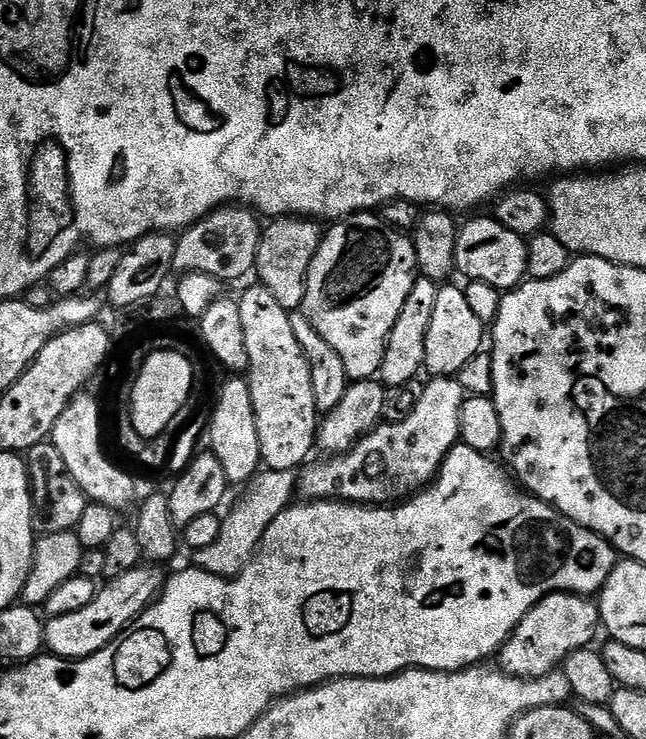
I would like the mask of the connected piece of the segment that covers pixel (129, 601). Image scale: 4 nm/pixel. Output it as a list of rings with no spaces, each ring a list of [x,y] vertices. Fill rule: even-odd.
[[[148,562],[141,563],[139,568],[108,580],[105,588],[103,585],[97,591],[96,597],[87,606],[82,606],[82,610],[74,610],[74,614],[51,617],[44,625],[47,651],[64,660],[81,660],[105,648],[160,595],[166,579],[166,572],[160,568],[163,567],[153,566]]]

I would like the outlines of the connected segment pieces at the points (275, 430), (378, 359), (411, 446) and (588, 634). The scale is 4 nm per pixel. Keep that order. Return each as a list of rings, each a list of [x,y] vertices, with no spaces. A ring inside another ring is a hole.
[[[263,286],[255,287],[239,293],[238,299],[242,314],[242,330],[246,330],[246,379],[250,386],[250,398],[254,402],[254,418],[258,422],[260,459],[265,469],[296,472],[309,459],[307,456],[311,454],[312,448],[314,452],[317,447],[318,413],[314,406],[314,386],[310,386],[310,362],[306,362],[306,354],[302,346],[298,346],[298,337],[290,326],[289,309],[283,308],[274,299],[274,294],[270,294],[270,290]]]
[[[372,210],[346,216],[329,228],[332,229],[323,233],[308,271],[302,311],[306,318],[310,318],[314,330],[334,346],[342,358],[342,366],[346,366],[349,381],[370,380],[379,373],[390,330],[394,330],[394,322],[398,322],[398,314],[402,314],[402,306],[406,306],[406,298],[418,279],[416,246],[409,237],[408,240],[404,237],[407,235],[401,229],[390,226],[383,215]]]
[[[429,379],[425,383],[422,399],[418,406],[414,406],[414,414],[410,414],[410,418],[393,424],[381,422],[350,450],[339,456],[320,458],[324,460],[317,464],[309,463],[298,476],[299,495],[308,500],[343,500],[349,504],[369,506],[392,506],[415,496],[436,479],[446,454],[460,440],[460,415],[465,399],[466,393],[462,390],[459,379]]]
[[[553,592],[523,616],[508,640],[498,649],[499,671],[525,679],[557,671],[570,653],[593,643],[596,628],[598,632],[600,627],[600,609],[595,599],[571,592]]]

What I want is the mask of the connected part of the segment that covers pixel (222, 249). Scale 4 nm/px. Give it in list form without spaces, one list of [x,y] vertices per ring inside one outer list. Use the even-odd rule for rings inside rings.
[[[247,206],[217,208],[192,227],[183,229],[182,235],[176,241],[175,271],[180,274],[210,274],[218,277],[221,282],[240,280],[256,267],[261,231],[261,217],[253,209]]]

